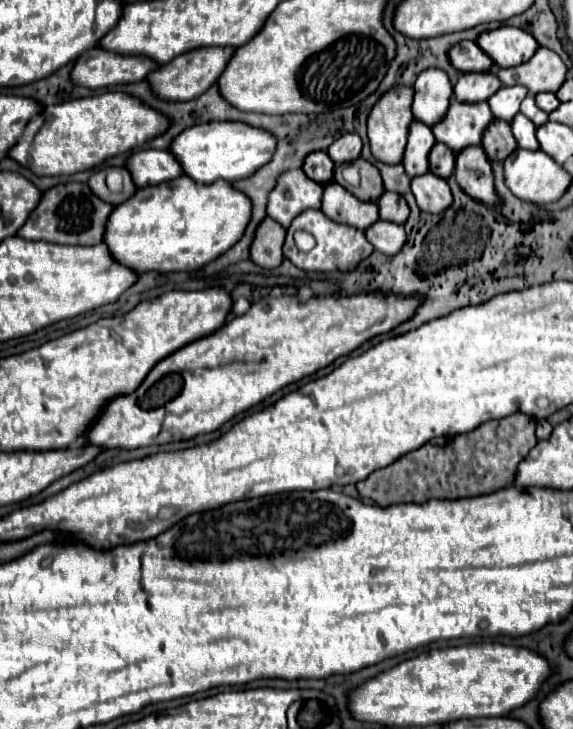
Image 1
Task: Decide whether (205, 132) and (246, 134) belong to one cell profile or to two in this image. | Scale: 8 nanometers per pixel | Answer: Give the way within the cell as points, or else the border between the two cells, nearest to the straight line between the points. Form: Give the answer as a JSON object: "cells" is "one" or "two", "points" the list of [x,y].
{"cells":"one","points":[[229,134]]}

